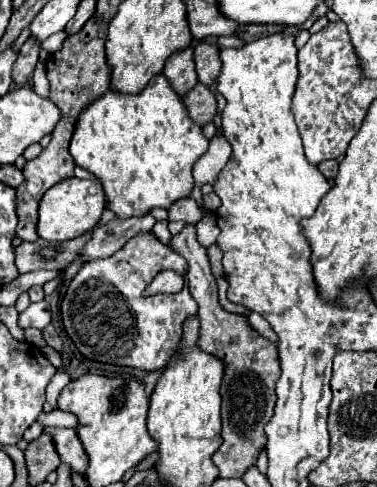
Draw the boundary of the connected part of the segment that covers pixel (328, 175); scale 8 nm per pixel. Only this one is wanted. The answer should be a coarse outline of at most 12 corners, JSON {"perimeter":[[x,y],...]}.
{"perimeter":[[322,162],[318,170],[328,182],[336,178],[338,162]]}

